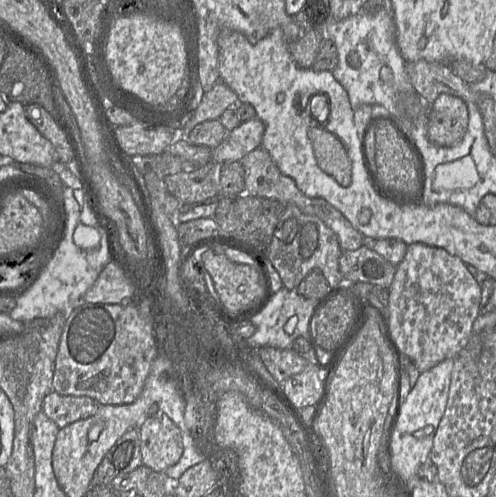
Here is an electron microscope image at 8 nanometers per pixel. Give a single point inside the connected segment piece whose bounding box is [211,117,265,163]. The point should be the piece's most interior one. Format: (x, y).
(246, 137)

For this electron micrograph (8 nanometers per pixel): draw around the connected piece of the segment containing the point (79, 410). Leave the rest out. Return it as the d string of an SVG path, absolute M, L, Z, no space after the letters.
M52 391L44 398L42 411L61 429L94 415L101 406L90 397L62 395Z

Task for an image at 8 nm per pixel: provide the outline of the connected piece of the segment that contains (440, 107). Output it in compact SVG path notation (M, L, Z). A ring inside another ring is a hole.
M440 94L429 107L428 138L437 146L455 146L465 136L468 120L468 107L463 99Z

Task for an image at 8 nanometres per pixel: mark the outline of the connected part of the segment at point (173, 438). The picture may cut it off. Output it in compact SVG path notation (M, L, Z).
M153 415L139 427L143 465L165 472L175 465L184 450L181 430L167 415Z

